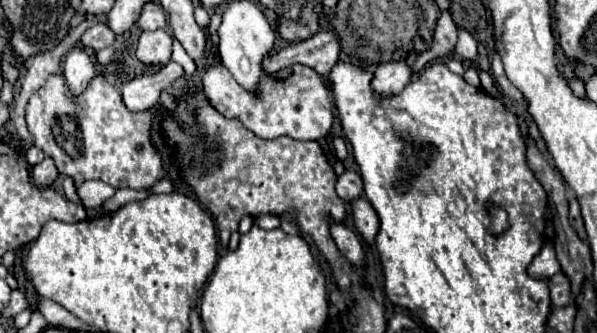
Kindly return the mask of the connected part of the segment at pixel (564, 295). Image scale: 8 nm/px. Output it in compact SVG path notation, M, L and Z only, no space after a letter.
M555 273L549 279L549 293L553 307L565 307L571 303L571 281L565 277L565 273Z

